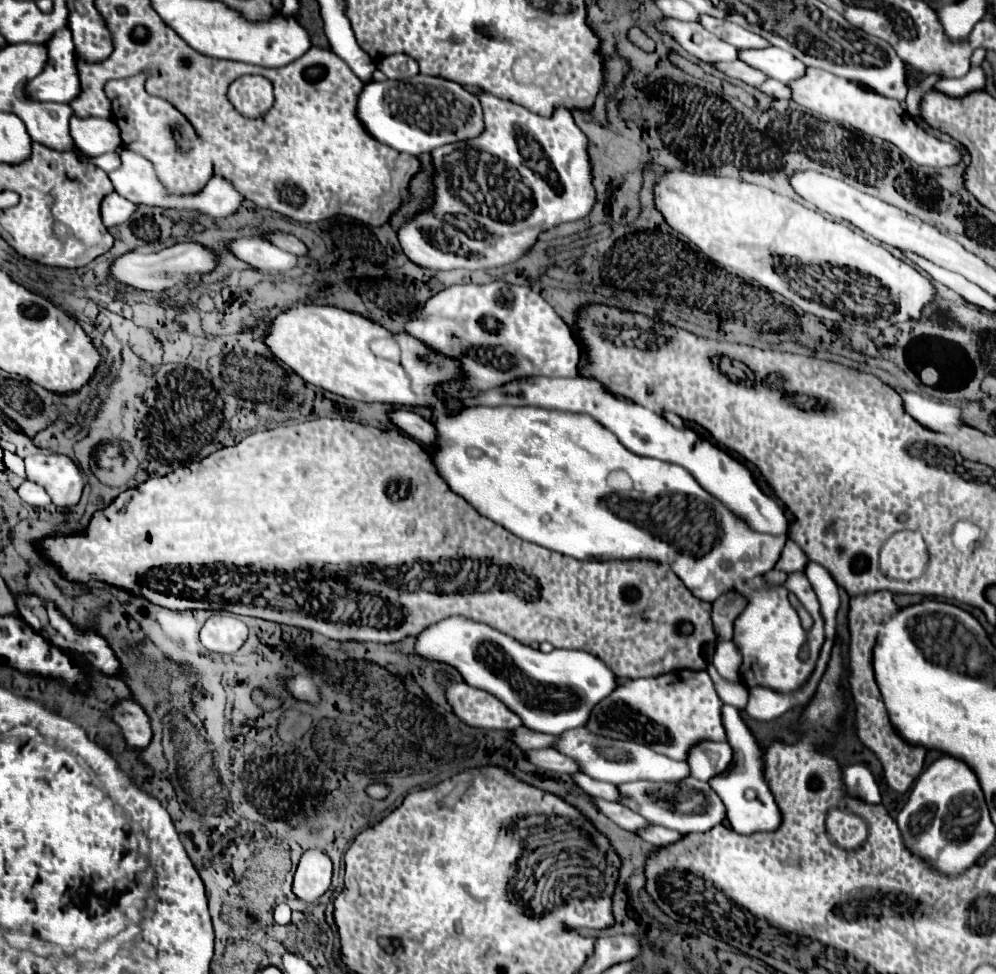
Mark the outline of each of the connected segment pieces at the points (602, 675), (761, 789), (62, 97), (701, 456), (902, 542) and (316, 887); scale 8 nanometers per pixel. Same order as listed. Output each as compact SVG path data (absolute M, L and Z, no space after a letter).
M450 616L426 628L416 640L416 654L454 666L470 686L494 694L522 718L524 726L544 734L560 734L586 724L590 710L616 688L610 668L588 652L552 650L544 654L462 616Z
M732 706L722 708L722 720L728 734L728 744L734 750L732 766L726 774L721 774L710 779L710 786L716 788L716 794L722 798L728 810L728 820L734 832L740 834L754 834L754 832L774 832L782 822L780 808L764 780L764 750L760 748L758 740L750 732L750 728L740 718L740 712Z
M68 28L54 34L48 42L48 62L44 70L26 86L26 94L40 102L70 104L80 94L74 42Z
M534 376L534 378L522 378L514 380L502 388L494 390L494 396L490 400L486 396L476 396L468 400L470 406L536 406L536 408L546 408L546 410L560 410L560 412L576 412L576 414L588 414L596 418L604 428L608 428L612 434L618 436L618 440L634 454L638 456L650 456L650 458L660 458L664 462L674 462L692 472L692 476L698 480L698 484L728 504L728 508L744 518L752 530L756 532L768 532L772 536L780 536L788 532L788 518L782 510L782 506L766 496L758 484L754 482L752 472L734 460L730 454L714 446L712 442L700 438L694 430L690 428L676 428L672 426L666 418L658 416L656 412L638 406L630 400L622 400L618 396L612 396L606 392L604 384L598 380L588 380L586 376L576 376L576 378L544 378L544 376Z
M896 532L880 550L880 568L888 578L914 580L928 566L928 552L920 532Z
M306 850L294 874L294 894L304 902L318 900L332 878L332 860L322 850Z

